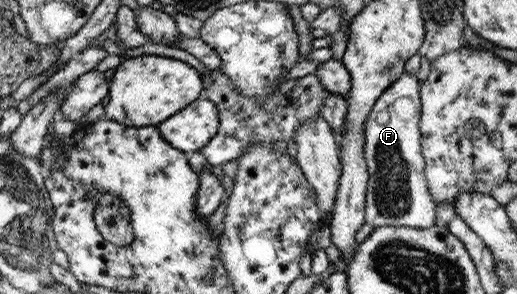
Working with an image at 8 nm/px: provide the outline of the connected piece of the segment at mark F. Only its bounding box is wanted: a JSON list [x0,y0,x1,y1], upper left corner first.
[364,72,437,228]

